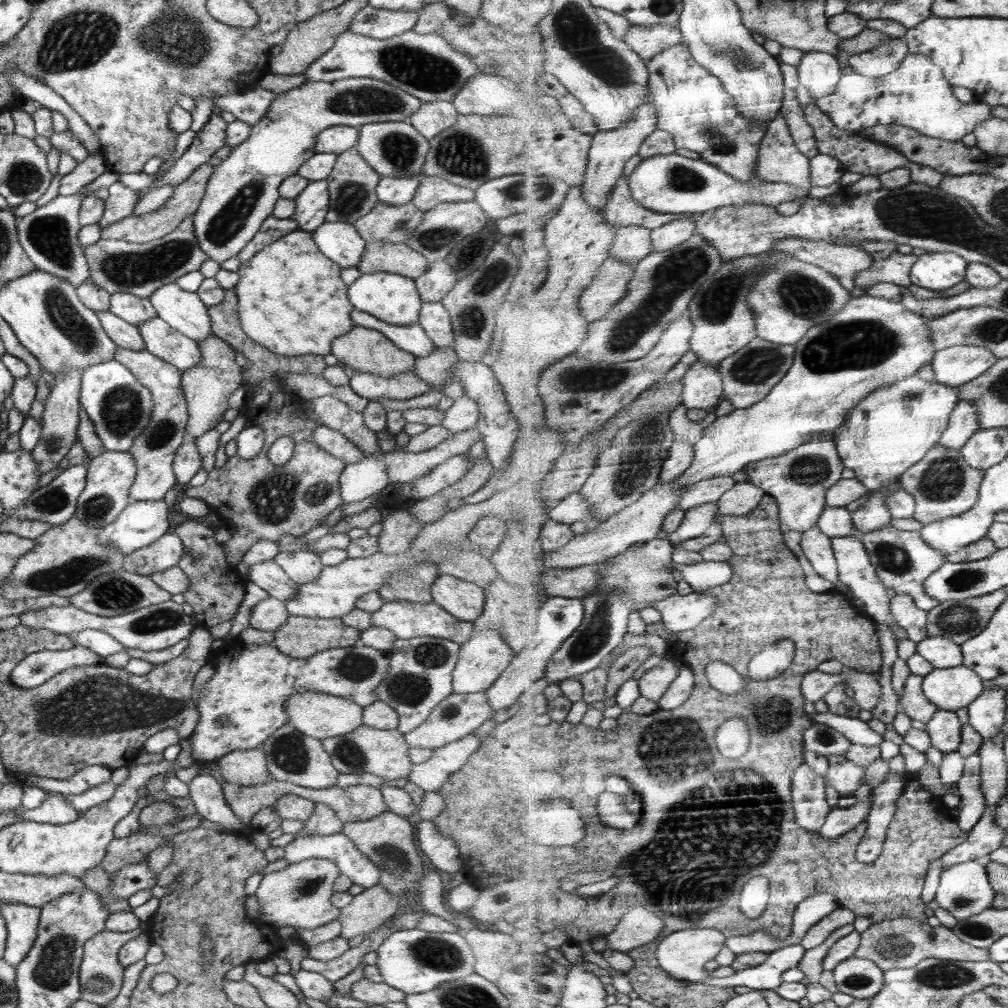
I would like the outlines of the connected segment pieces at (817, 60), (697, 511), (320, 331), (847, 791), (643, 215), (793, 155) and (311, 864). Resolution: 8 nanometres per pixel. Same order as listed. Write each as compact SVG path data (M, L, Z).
M808 51L806 58L798 66L800 80L816 100L830 96L838 92L838 86L844 78L846 64L835 54Z
M714 502L690 509L680 528L670 534L668 538L677 546L681 546L682 542L686 542L686 540L697 539L712 526L718 514L721 514L720 506Z
M299 228L265 246L262 250L254 254L252 259L240 264L240 268L237 270L238 284L234 286L234 289L236 289L238 317L242 331L248 338L254 341L256 345L262 346L265 350L281 355L282 357L298 357L303 355L318 355L319 357L325 357L326 355L331 354L332 341L342 337L355 327L355 324L350 317L350 311L353 308L347 295L349 286L344 283L340 277L340 270L340 265L334 264L330 258L320 252L316 242L314 242L314 238L312 238L312 233L300 230Z
M846 760L832 764L826 774L827 784L836 788L843 796L854 795L865 784L866 767Z
M622 175L618 185L614 187L610 204L606 205L606 218L612 225L622 228L625 226L646 226L652 230L658 229L674 220L690 217L694 215L694 219L698 220L702 217L702 213L665 213L644 206L633 195L630 179L628 176Z
M780 112L769 126L756 168L758 177L812 190L811 158L798 150L788 118Z
M309 858L289 864L283 870L266 874L255 892L262 912L260 920L276 929L290 930L294 927L312 930L324 926L340 915L333 903L334 883L339 869L327 858Z

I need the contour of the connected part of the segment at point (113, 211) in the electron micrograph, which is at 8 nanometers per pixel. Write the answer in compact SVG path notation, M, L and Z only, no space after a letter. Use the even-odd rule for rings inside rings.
M120 181L111 184L108 191L109 196L105 200L103 216L98 222L100 228L104 228L106 225L130 215L138 202L138 191Z

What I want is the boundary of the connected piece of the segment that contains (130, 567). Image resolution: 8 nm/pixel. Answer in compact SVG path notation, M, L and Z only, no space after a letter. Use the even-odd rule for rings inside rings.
M166 533L152 544L127 554L122 569L136 574L151 575L177 566L183 552L182 540L174 533Z

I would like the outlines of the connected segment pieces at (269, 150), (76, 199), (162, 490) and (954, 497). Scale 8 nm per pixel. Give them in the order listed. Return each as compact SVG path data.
M368 77L343 78L334 82L304 81L296 88L277 94L262 121L251 127L250 136L235 146L222 163L214 166L205 195L193 216L194 235L198 238L200 248L208 254L208 258L218 263L236 257L260 230L262 222L272 214L281 197L278 188L282 181L297 174L302 163L317 153L314 146L322 130L338 125L359 128L374 122L408 122L423 103L397 86Z
M72 194L70 196L56 195L45 205L37 206L34 212L22 218L16 218L16 232L21 247L26 256L34 263L36 269L54 274L74 287L88 281L88 262L84 258L78 242L78 234L82 225L79 223L79 212L84 197Z
M117 346L114 359L126 366L137 380L146 386L146 389L151 393L152 403L152 418L148 421L146 429L138 434L134 439L132 447L127 452L134 460L137 472L134 477L134 482L130 486L129 498L133 501L150 501L163 500L164 495L172 486L176 485L177 480L173 470L173 459L175 458L176 449L186 441L186 426L188 422L188 405L185 400L185 395L181 384L181 373L176 366L170 365L170 362L162 361L162 358L157 358L154 354L146 352L145 350L128 350Z
M939 444L924 460L903 475L902 486L918 500L916 519L929 525L971 511L974 505L978 504L986 475L986 470L973 468L965 460L962 449L952 449Z

